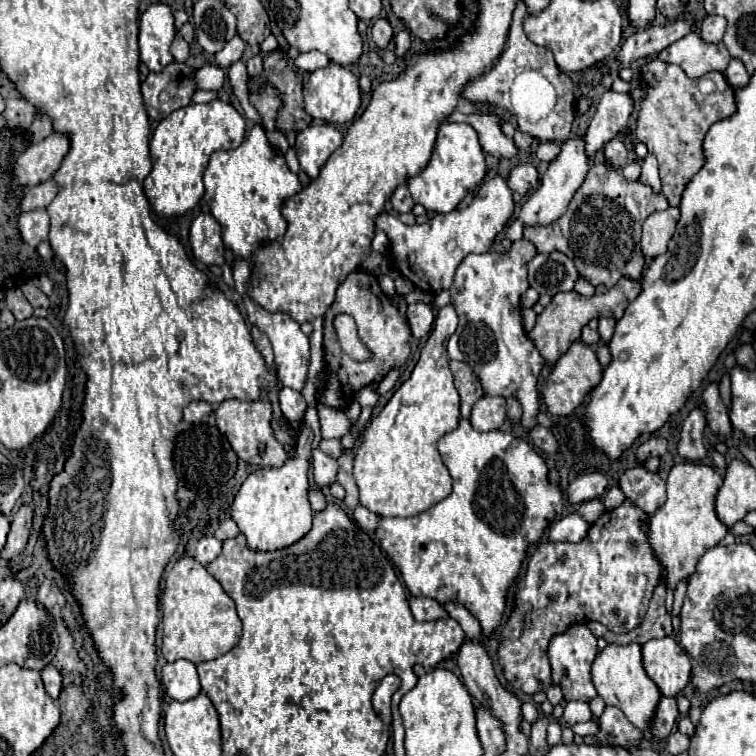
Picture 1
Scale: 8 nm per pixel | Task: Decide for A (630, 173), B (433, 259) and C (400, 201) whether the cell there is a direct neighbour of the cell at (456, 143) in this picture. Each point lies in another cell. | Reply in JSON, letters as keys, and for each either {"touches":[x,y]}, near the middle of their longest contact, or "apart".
{"A":"apart","B":{"touches":[480,183]},"C":{"touches":[410,193]}}

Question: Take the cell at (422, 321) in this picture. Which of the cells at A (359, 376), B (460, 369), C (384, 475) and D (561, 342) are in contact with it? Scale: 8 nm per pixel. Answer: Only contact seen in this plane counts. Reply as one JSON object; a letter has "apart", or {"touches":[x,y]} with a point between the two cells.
{"A":{"touches":[410,331]},"B":"apart","C":{"touches":[431,326]},"D":"apart"}

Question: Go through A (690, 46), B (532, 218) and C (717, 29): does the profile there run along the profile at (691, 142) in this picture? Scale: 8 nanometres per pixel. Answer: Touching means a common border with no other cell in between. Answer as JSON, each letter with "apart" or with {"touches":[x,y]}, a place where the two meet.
{"A":{"touches":[680,68]},"B":"apart","C":"apart"}

